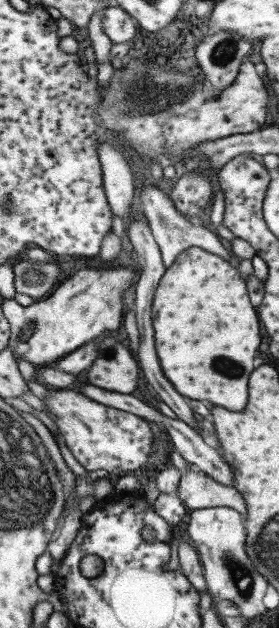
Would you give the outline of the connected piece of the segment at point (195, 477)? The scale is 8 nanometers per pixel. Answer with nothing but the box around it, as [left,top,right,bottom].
[177,470,246,521]

